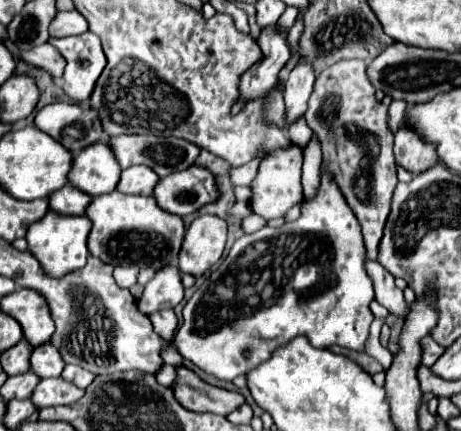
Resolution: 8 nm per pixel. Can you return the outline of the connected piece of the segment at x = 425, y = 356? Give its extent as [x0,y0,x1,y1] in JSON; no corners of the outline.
[421,337,445,367]

